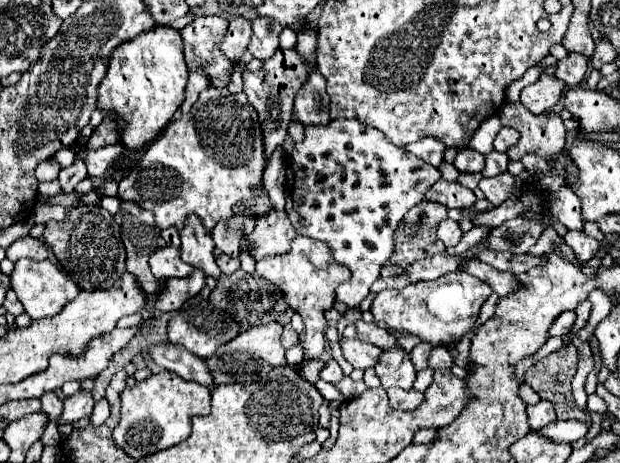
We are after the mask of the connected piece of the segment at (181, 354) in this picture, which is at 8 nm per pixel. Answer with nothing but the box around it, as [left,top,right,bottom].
[150,343,214,389]

